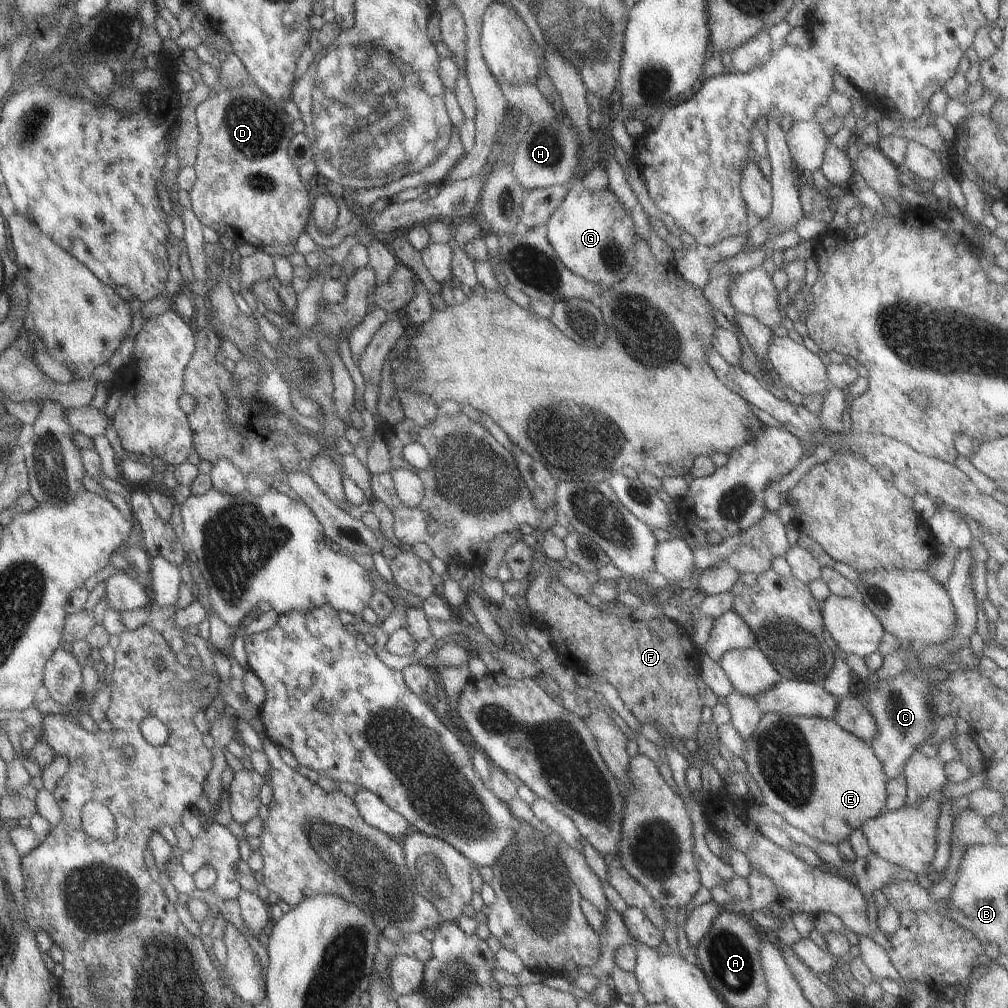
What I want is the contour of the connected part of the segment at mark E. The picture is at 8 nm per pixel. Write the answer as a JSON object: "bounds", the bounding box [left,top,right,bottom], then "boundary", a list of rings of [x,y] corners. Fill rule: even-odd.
{"bounds":[742,713,887,846],"boundary":[[[775,713],[762,714],[755,726],[755,730],[751,732],[751,736],[747,738],[747,742],[744,744],[742,759],[747,766],[747,772],[753,777],[753,780],[757,783],[759,792],[761,792],[762,804],[767,809],[778,814],[786,824],[823,843],[836,846],[841,840],[846,840],[851,832],[857,829],[857,826],[859,826],[863,820],[874,818],[885,806],[887,778],[883,773],[882,765],[875,757],[869,743],[865,743],[863,740],[857,738],[857,736],[853,736],[853,734],[842,730],[831,719]]]}

